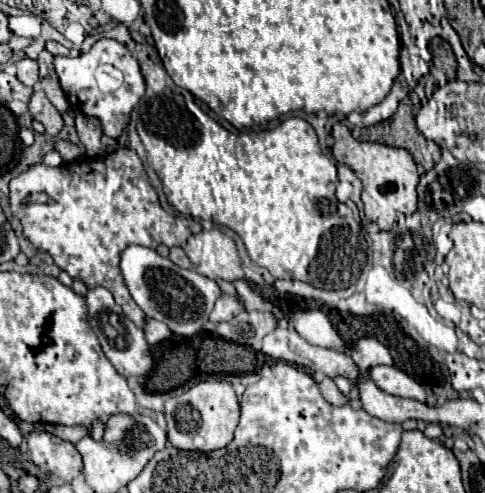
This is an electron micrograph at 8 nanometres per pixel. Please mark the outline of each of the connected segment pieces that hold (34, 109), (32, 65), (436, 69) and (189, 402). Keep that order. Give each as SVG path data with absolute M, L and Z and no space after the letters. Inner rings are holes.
M36 90L32 94L32 98L30 98L30 116L34 120L42 122L44 128L46 128L46 134L50 134L50 136L56 136L64 126L60 112L52 106L52 102L44 94L44 90Z
M24 58L20 62L16 62L18 68L18 80L26 86L36 86L38 84L38 62Z
M443 40L438 50L433 53L430 74L437 80L439 86L443 86L448 82L452 72L453 78L456 78L457 60L450 44ZM444 44L447 44L446 48Z
M198 382L188 392L174 396L166 402L166 424L168 440L178 450L200 450L210 452L224 448L234 438L234 428L240 416L240 404L228 382Z

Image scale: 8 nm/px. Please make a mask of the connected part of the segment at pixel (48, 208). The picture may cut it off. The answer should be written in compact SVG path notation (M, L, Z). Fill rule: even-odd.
M116 148L114 152L108 152L104 156L82 156L74 162L64 162L58 168L50 168L44 164L34 164L30 166L26 172L18 174L16 178L10 180L10 194L8 194L8 204L12 214L20 220L22 224L22 234L42 252L48 252L56 266L64 272L68 272L68 276L82 280L88 288L96 288L96 286L108 286L108 290L112 290L116 304L124 310L124 314L136 324L136 326L144 326L146 324L146 314L140 310L140 306L132 300L124 278L120 274L120 254L126 246L130 244L140 244L146 248L156 250L158 244L166 244L168 248L172 246L182 246L188 240L190 234L194 234L194 222L182 214L170 214L166 212L160 202L158 202L158 194L154 192L154 188L148 182L148 176L142 168L140 158L128 150L128 148ZM34 192L44 192L48 196L46 204L30 204L24 206L24 198L28 194Z

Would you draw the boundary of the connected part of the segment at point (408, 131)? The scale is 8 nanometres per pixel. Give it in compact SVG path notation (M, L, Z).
M404 98L398 104L398 110L392 118L368 128L368 134L364 128L360 132L360 140L404 148L410 152L418 166L430 170L440 160L440 148L419 132L412 112L412 104L406 102L410 102L410 98Z

